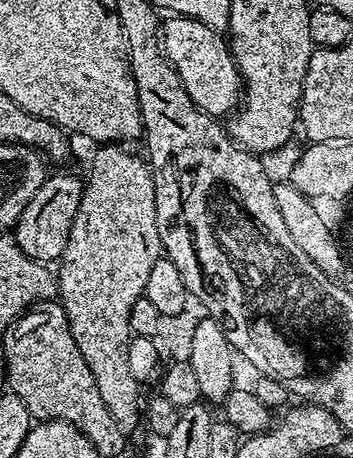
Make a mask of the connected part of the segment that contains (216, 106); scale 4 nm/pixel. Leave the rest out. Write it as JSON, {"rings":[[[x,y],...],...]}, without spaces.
{"rings":[[[172,16],[163,23],[162,37],[169,62],[178,72],[190,100],[217,120],[231,115],[242,102],[242,79],[225,35],[193,18]]]}

